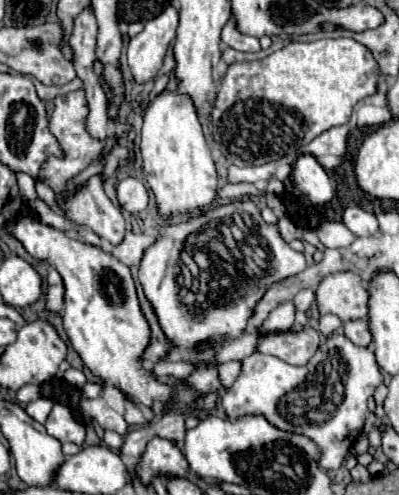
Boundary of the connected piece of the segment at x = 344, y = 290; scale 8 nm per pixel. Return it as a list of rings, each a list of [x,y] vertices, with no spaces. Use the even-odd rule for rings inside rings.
[[[352,270],[334,272],[326,276],[320,282],[320,288],[316,290],[316,302],[318,302],[320,314],[324,312],[336,314],[342,322],[366,318],[368,298],[370,294],[362,284],[362,278]]]

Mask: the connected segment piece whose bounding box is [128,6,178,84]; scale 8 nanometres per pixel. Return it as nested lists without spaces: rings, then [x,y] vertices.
[[[168,6],[162,14],[148,20],[144,30],[130,38],[128,44],[128,64],[138,84],[154,80],[162,66],[162,58],[176,38],[176,24],[178,24],[178,10]]]

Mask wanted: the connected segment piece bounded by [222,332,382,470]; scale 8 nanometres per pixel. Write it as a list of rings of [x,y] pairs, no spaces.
[[[334,332],[316,350],[306,366],[292,366],[276,356],[254,352],[242,360],[242,370],[236,382],[222,396],[222,406],[228,416],[264,414],[276,428],[304,434],[320,448],[320,466],[338,470],[346,460],[356,436],[362,432],[366,418],[366,400],[382,384],[382,372],[370,348],[358,346],[344,334]]]

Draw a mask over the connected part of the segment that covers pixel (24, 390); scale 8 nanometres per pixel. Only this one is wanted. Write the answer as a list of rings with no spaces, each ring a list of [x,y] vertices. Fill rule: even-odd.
[[[28,384],[28,386],[22,386],[18,392],[16,392],[16,400],[18,400],[18,404],[28,404],[28,402],[32,402],[32,400],[36,400],[40,396],[40,390],[38,390],[38,386],[34,386],[34,384]]]

